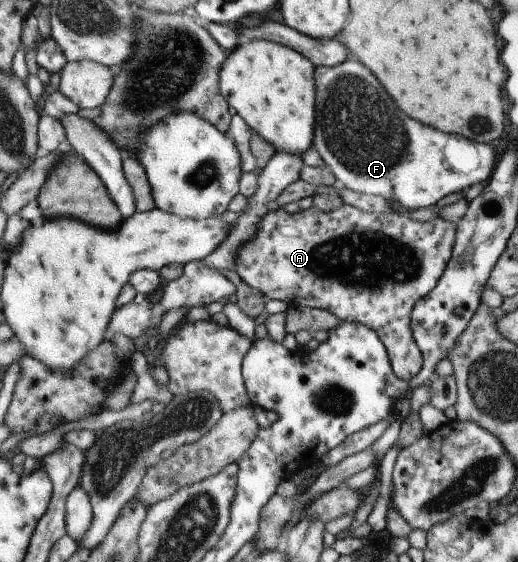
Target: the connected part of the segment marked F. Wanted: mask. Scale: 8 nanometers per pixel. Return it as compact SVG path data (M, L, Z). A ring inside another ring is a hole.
M346 60L333 67L316 68L317 115L313 146L322 155L325 164L339 180L339 185L354 192L380 195L392 202L399 202L404 211L417 211L438 206L440 200L449 199L452 193L464 190L488 180L498 162L494 148L478 144L464 136L442 134L440 130L412 120L404 114L378 78L360 62Z

